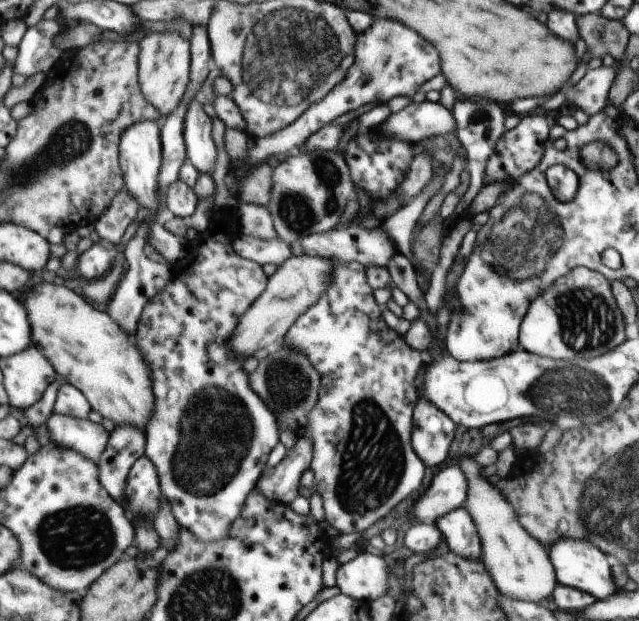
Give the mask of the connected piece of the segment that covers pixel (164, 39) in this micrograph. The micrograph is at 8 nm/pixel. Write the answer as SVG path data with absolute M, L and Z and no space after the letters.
M148 32L138 40L138 82L146 100L160 110L162 117L171 115L188 85L188 42L178 34L164 32Z

